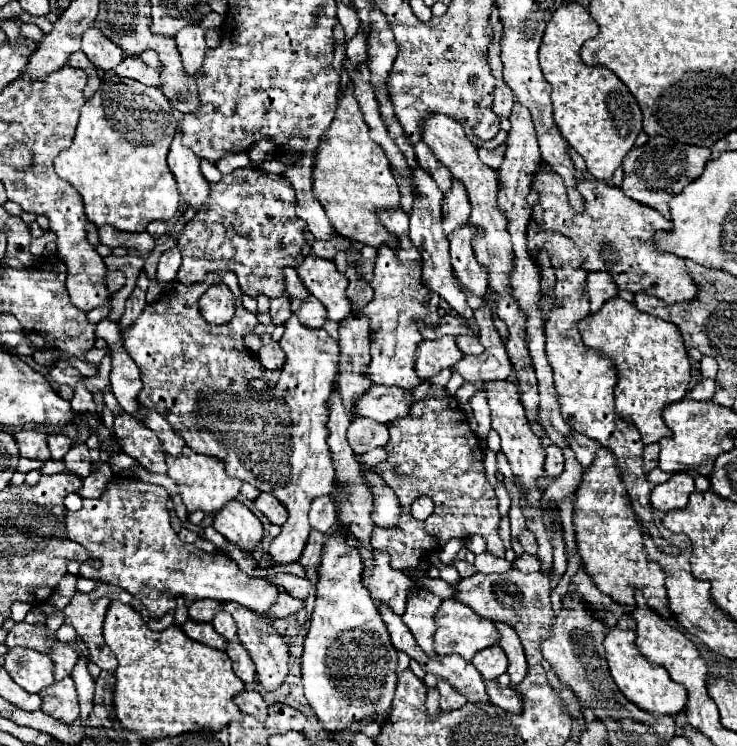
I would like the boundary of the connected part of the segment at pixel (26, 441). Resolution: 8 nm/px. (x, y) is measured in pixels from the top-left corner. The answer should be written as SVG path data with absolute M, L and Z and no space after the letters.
M21 429L15 433L15 441L19 445L19 453L25 459L37 459L47 461L51 459L49 447L47 447L47 435L37 429Z

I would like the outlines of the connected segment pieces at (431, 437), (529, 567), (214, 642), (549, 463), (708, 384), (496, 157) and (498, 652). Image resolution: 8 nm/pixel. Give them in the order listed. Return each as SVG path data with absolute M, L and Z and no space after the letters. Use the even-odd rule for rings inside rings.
M441 371L435 379L429 379L433 389L427 393L427 399L413 403L407 417L393 421L389 427L391 439L385 445L389 459L375 467L399 497L405 513L401 513L400 521L393 529L375 526L371 545L374 550L391 557L393 569L405 571L407 575L411 575L407 569L419 569L419 559L427 559L453 537L469 537L479 533L487 539L489 553L497 557L505 555L505 547L497 531L501 515L497 511L495 491L485 477L483 449L457 399L445 395L449 377L451 371ZM419 495L427 495L435 503L433 517L427 517L427 521L417 521L408 513L411 503Z
M523 554L512 562L512 566L523 573L540 571L540 561L535 555Z
M187 621L187 623L183 625L183 631L185 631L191 639L195 639L195 641L199 641L199 643L205 643L205 645L209 645L209 647L223 649L223 651L225 651L225 647L227 647L227 641L223 639L223 635L219 635L219 633L211 627L211 623Z
M543 437L541 443L543 443L543 449L545 449L545 453L547 453L545 473L547 473L549 477L559 477L559 475L563 473L563 467L565 467L565 457L563 457L561 449L559 449L555 443L551 443L549 437Z
M701 379L691 389L691 399L695 399L695 401L709 401L711 395L715 395L715 381L713 379Z
M501 145L501 147L493 149L493 151L489 151L489 149L479 149L479 159L481 159L485 165L489 165L491 169L499 169L499 163L501 163L501 159L503 159L503 151L505 151L505 145Z
M499 645L483 649L481 653L477 653L473 657L471 663L479 669L479 673L483 675L485 681L493 681L507 671L507 657Z

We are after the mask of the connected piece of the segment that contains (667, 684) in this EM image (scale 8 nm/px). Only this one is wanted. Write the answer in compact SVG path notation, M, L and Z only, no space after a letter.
M611 627L605 641L605 657L607 657L607 665L609 665L609 673L615 679L619 691L633 701L637 707L641 707L643 711L655 713L655 715L675 715L679 711L683 711L685 703L687 703L687 695L685 695L685 687L681 687L679 683L675 683L665 667L659 665L651 665L635 647L635 631L623 631L617 627Z

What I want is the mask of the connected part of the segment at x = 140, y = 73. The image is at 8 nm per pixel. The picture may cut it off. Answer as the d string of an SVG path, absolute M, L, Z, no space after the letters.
M125 57L115 69L113 69L117 75L121 77L133 77L145 85L155 85L159 87L161 85L161 79L159 79L159 73L155 69L149 69L143 61L139 61L137 57Z

